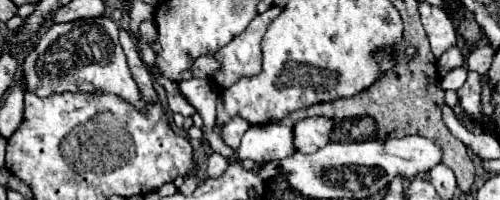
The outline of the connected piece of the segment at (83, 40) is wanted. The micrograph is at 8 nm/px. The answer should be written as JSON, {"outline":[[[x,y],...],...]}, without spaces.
{"outline":[[[108,16],[52,24],[22,64],[24,88],[40,98],[62,92],[114,94],[132,104],[138,112],[146,112],[146,100],[132,78],[126,54],[118,40],[118,30],[118,24]]]}

